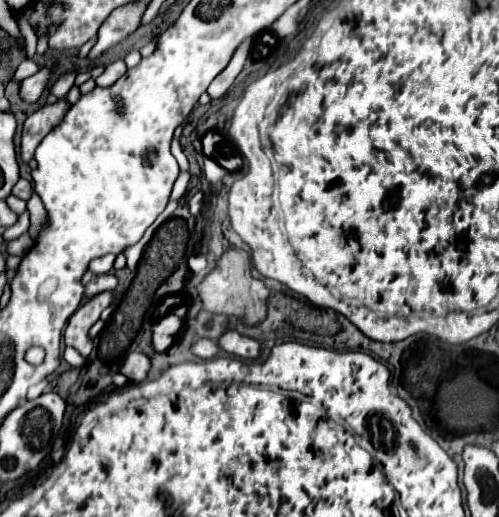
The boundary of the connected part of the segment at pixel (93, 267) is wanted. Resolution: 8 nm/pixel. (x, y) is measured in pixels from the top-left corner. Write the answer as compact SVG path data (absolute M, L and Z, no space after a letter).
M104 255L104 257L98 257L90 263L90 271L94 275L102 275L102 273L110 273L112 267L114 267L114 255Z

